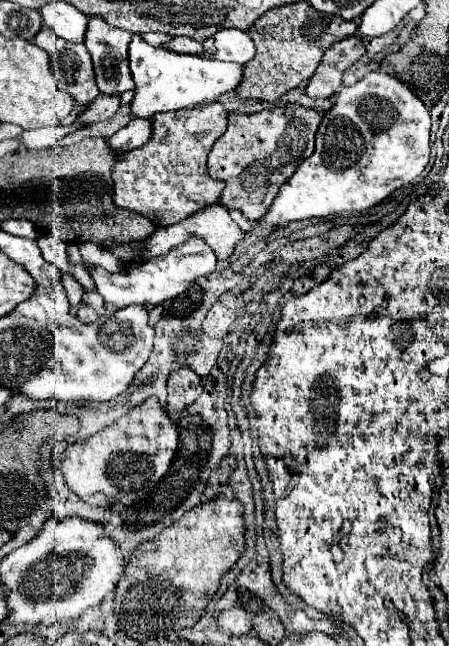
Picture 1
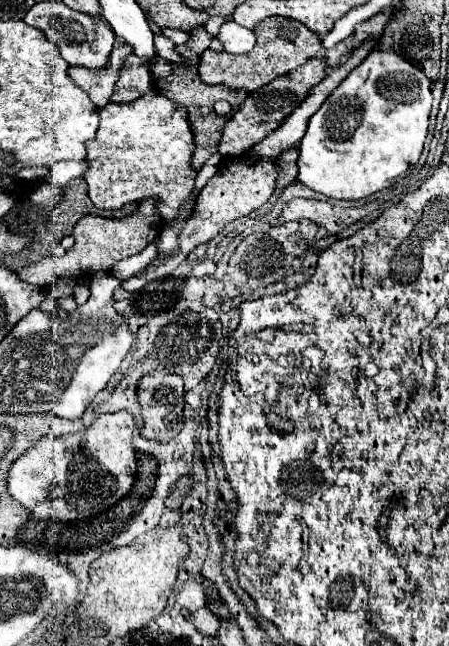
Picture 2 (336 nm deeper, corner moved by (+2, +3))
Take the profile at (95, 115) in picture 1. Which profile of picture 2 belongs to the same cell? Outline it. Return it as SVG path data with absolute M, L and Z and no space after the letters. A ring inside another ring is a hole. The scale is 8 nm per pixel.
M134 54L128 56L120 70L120 78L116 82L112 102L132 102L132 100L144 96L152 88L150 80L152 78L150 78L148 62Z

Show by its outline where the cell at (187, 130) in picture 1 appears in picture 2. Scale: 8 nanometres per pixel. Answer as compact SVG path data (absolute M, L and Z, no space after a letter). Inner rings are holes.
M150 90L148 94L140 96L130 104L116 104L110 102L100 108L100 128L96 140L88 142L88 170L84 172L84 180L88 184L88 196L94 206L104 210L122 208L128 202L140 202L144 198L156 198L158 210L164 220L172 220L178 214L180 204L190 196L194 188L196 170L192 170L190 160L194 154L194 134L188 124L188 114L184 106L178 106Z

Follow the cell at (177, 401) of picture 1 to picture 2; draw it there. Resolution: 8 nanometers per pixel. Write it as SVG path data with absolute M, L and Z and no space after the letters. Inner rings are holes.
M150 372L140 378L138 382L138 404L140 404L140 414L144 420L144 426L140 430L140 436L146 440L156 440L156 442L170 442L176 438L176 434L182 430L184 420L184 382L178 374L164 374L164 372Z

